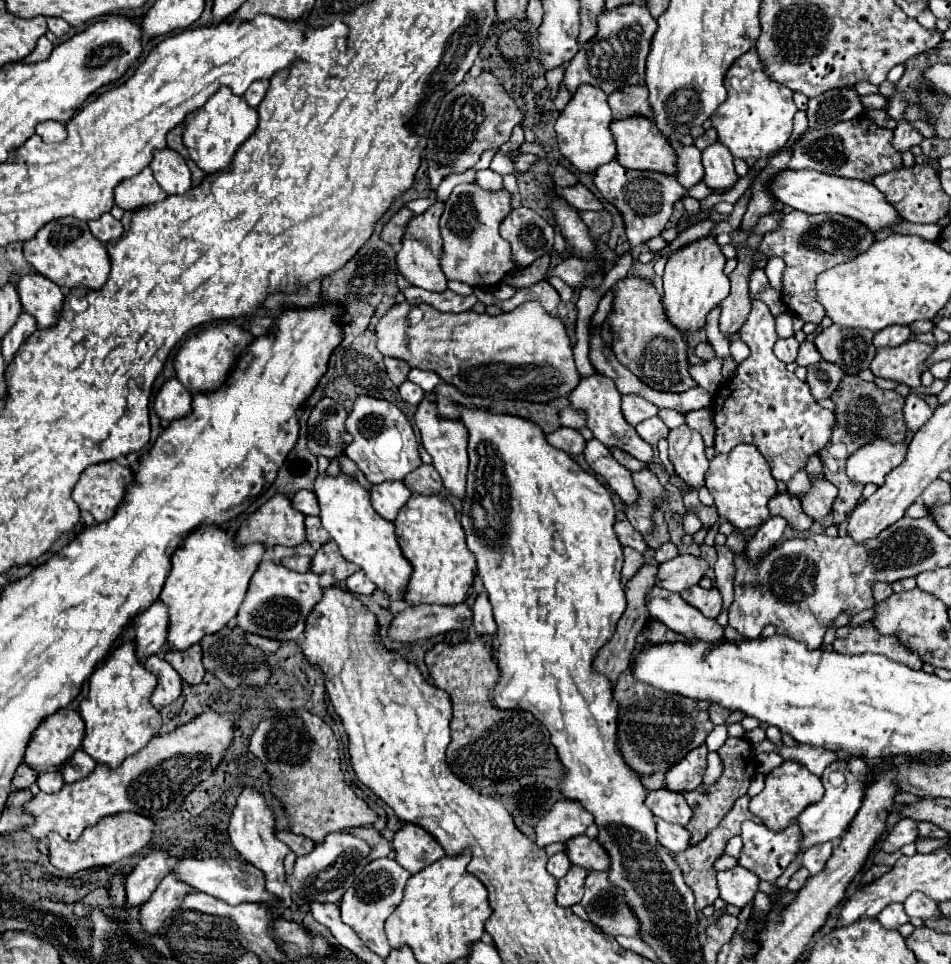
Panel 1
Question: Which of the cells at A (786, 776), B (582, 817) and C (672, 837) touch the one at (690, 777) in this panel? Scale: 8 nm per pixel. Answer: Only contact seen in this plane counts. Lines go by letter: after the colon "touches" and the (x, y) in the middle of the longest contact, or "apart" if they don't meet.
A: apart
B: apart
C: apart

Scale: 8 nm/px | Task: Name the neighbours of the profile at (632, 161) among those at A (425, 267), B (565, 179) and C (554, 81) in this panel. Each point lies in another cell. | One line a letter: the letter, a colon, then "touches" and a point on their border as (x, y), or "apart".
A: apart
B: apart
C: apart

